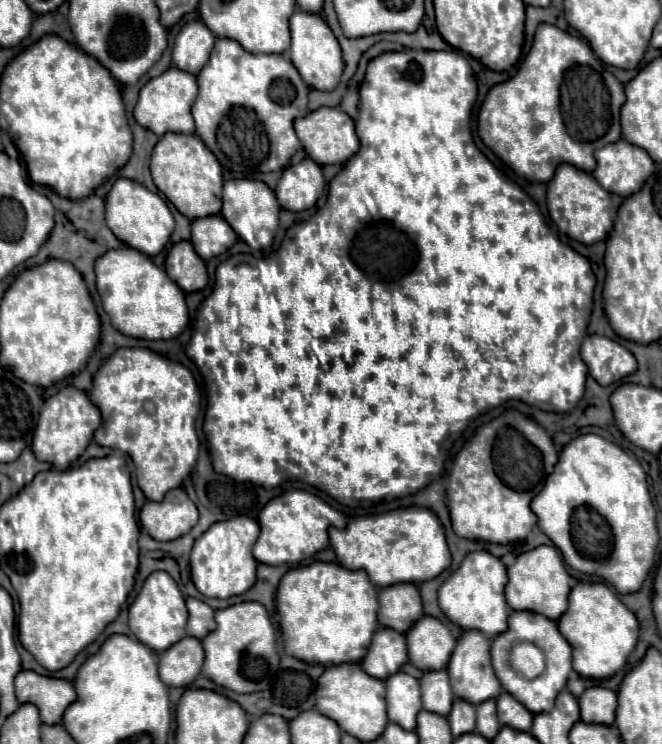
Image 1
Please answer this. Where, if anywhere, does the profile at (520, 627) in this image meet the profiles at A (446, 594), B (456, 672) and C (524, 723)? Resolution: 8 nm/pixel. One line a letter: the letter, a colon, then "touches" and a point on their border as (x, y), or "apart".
A: touches (506, 626)
B: touches (492, 666)
C: touches (518, 701)

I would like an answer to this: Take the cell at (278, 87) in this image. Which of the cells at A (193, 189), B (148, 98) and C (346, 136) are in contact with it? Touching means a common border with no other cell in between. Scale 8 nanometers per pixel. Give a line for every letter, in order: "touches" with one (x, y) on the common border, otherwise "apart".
A: touches (211, 151)
B: touches (193, 103)
C: touches (295, 130)

